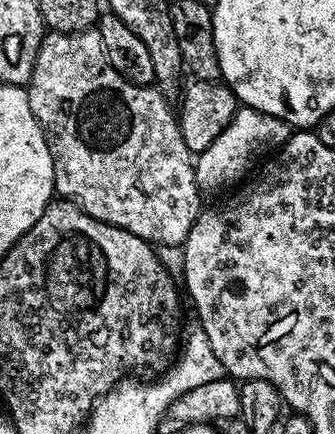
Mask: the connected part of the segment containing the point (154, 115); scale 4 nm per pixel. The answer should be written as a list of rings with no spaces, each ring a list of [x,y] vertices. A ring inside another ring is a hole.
[[[95,27],[85,28],[83,32],[54,32],[45,31],[42,42],[38,46],[38,54],[34,62],[32,79],[26,85],[30,110],[36,116],[36,121],[40,124],[40,129],[44,131],[44,137],[50,150],[50,158],[54,162],[54,182],[56,183],[55,191],[60,192],[65,201],[80,205],[80,209],[93,216],[95,220],[101,220],[107,224],[113,224],[116,228],[124,228],[130,234],[138,238],[151,242],[153,245],[176,244],[183,245],[184,239],[190,234],[196,220],[201,219],[200,213],[200,196],[202,189],[200,183],[196,181],[196,165],[194,163],[194,154],[186,146],[186,142],[180,133],[177,113],[173,105],[164,99],[159,87],[149,86],[146,84],[132,84],[122,74],[118,74],[110,66],[106,58],[106,50],[102,46],[102,34]],[[44,76],[52,76],[48,84],[52,88],[40,88],[44,84]],[[56,76],[76,76],[73,80],[60,81]]]

